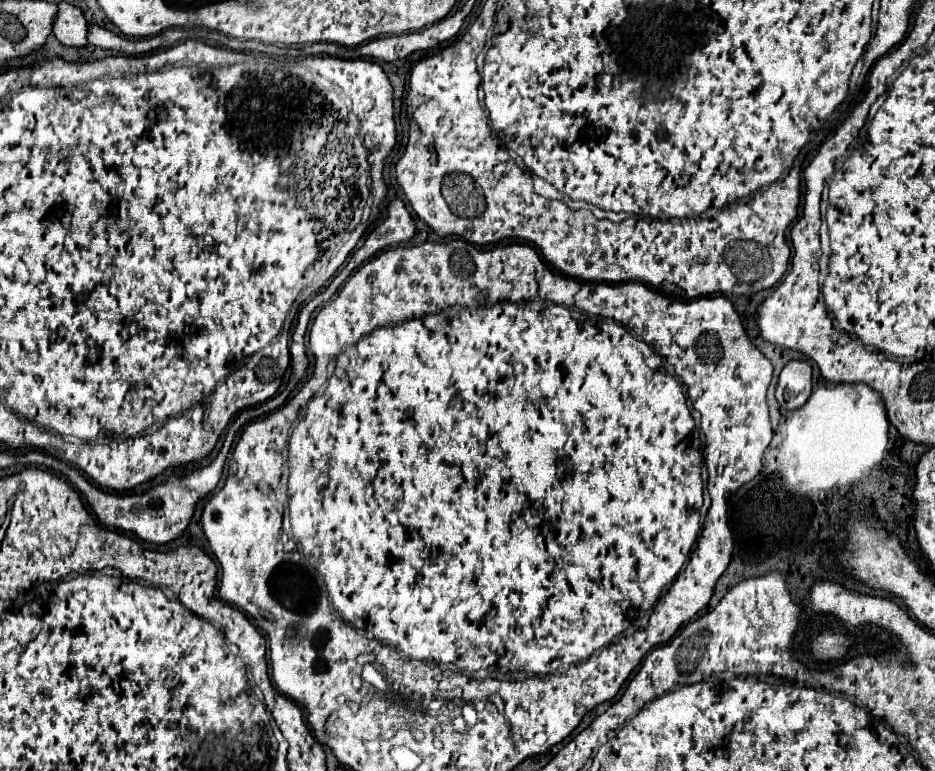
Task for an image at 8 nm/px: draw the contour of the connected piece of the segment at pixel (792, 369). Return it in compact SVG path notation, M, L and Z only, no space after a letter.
M790 360L778 378L776 400L784 410L796 410L806 404L812 392L812 368L806 360Z

